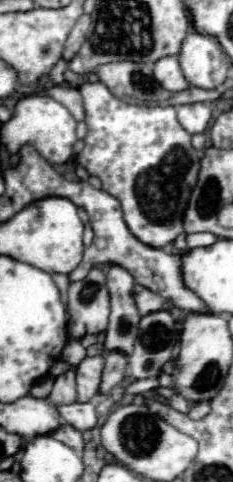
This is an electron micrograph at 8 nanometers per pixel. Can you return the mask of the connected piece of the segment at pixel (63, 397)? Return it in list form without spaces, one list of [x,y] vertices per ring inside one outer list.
[[[65,372],[57,376],[53,392],[49,394],[49,402],[55,406],[67,406],[77,400],[77,390],[75,390],[75,372]]]

